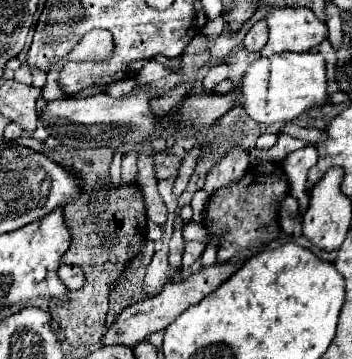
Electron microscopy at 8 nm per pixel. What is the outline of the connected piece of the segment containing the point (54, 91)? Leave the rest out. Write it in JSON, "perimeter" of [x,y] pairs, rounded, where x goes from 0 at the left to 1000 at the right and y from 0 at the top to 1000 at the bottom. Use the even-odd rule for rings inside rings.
{"perimeter":[[[165,173],[165,178],[136,201],[131,240],[119,245],[119,273],[125,273],[125,284],[136,284],[136,290],[153,284],[153,279],[193,279],[193,273],[205,273],[205,267],[193,267],[193,262],[176,251],[176,240],[165,234],[165,212],[170,212],[176,184],[182,184],[182,173]]]}

